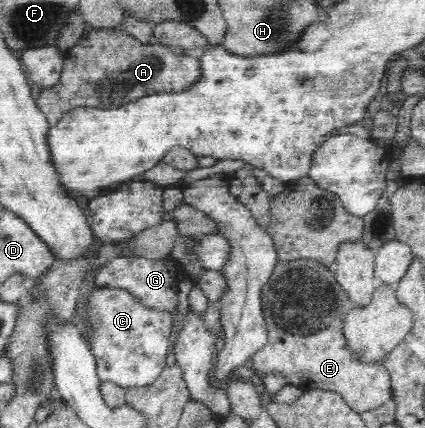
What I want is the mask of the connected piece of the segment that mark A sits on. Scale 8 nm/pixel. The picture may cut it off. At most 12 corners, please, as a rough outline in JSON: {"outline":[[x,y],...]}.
{"outline":[[97,29],[66,53],[36,106],[54,127],[188,90],[199,59]]}

